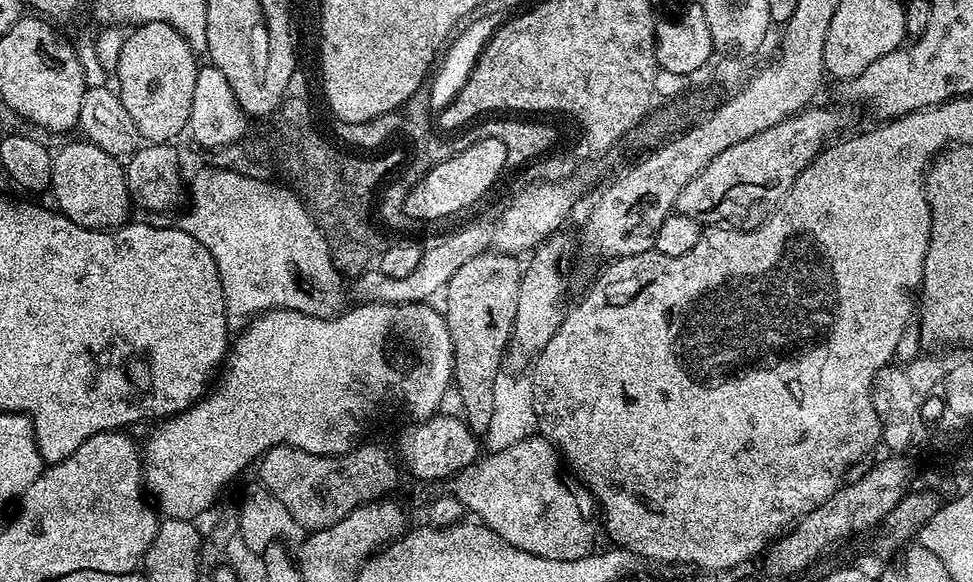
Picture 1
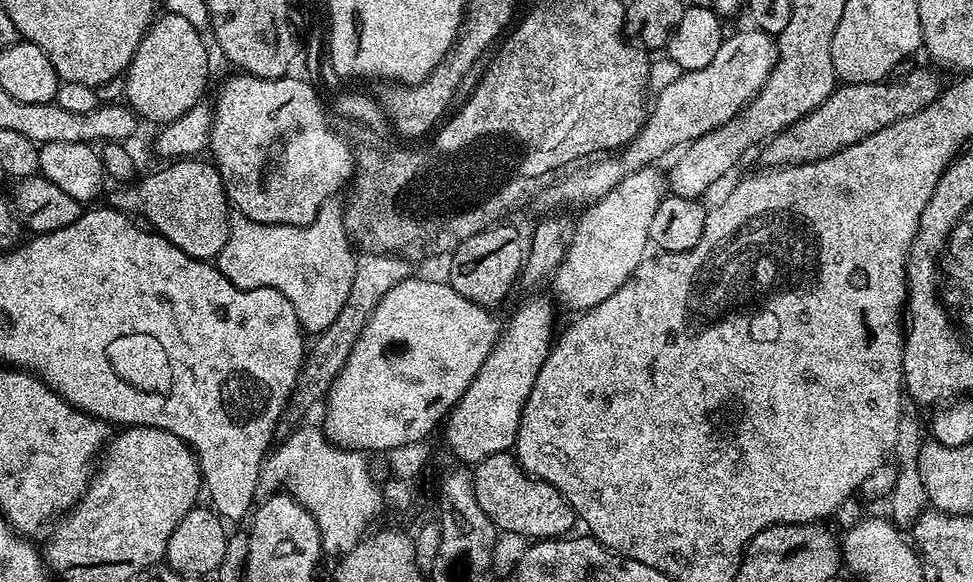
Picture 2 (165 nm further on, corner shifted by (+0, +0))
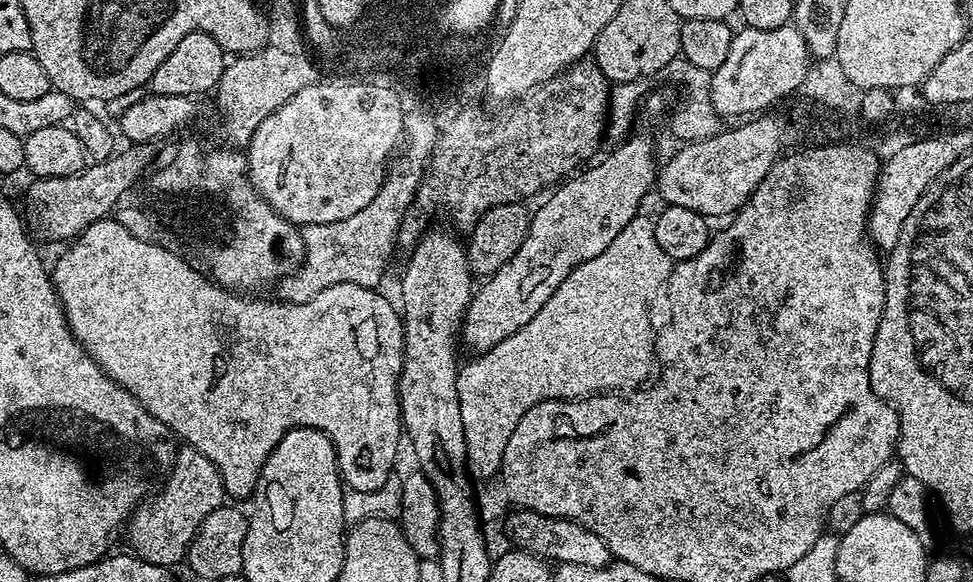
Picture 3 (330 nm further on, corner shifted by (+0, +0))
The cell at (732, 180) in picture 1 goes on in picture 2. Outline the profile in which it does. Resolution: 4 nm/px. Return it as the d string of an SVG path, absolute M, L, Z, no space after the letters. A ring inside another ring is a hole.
M918 66L910 74L893 79L891 82L841 83L829 94L826 102L822 102L822 106L818 106L798 122L783 128L781 132L771 137L770 143L763 149L765 158L772 166L810 164L846 146L854 146L854 142L862 142L862 138L870 138L870 134L878 134L878 130L902 118L910 118L910 114L918 114L918 110L930 106L930 102L934 102L942 91L940 76L935 72L937 69L932 68Z

